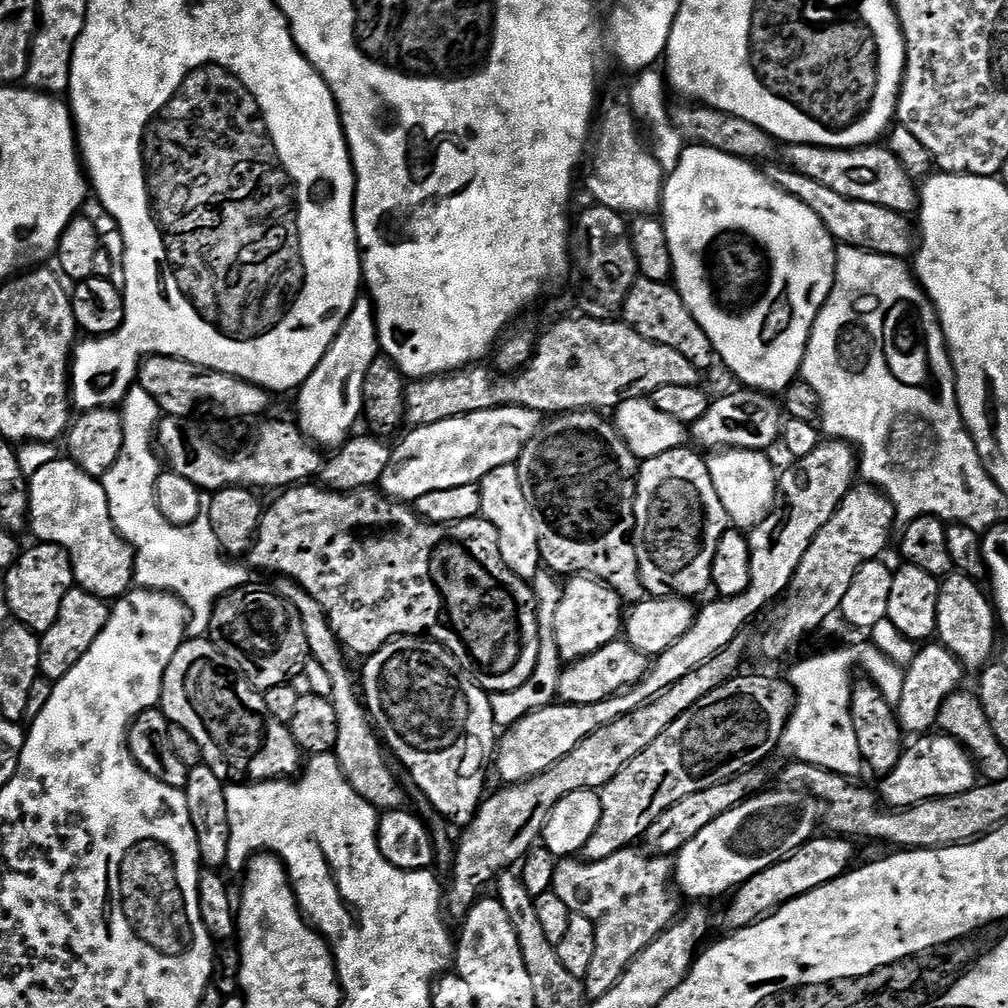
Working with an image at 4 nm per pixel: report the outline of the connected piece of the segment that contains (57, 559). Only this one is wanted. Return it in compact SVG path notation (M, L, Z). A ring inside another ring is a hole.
M39 542L33 545L33 548L25 547L12 567L3 573L2 583L6 586L9 613L31 632L42 634L58 622L62 598L76 584L76 575L72 573L72 559L62 546Z

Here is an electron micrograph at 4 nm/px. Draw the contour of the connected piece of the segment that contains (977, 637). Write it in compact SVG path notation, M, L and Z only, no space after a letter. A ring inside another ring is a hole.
M953 571L952 575L940 580L938 590L938 622L936 636L939 643L954 654L965 669L983 669L997 651L996 632L998 633L998 617L989 593L980 589L981 585L961 572Z

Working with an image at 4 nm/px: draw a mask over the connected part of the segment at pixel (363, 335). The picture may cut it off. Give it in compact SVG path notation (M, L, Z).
M361 294L346 322L342 322L342 330L338 330L334 342L330 342L330 350L326 350L322 362L318 362L314 374L310 374L295 393L295 419L300 431L313 444L324 450L335 450L353 435L352 427L362 420L362 386L366 386L366 370L370 370L370 362L374 362L381 352L380 335L376 329L376 305L367 295Z

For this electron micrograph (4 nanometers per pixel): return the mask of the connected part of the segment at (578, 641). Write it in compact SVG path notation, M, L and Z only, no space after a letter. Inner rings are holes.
M581 575L571 577L563 587L562 602L555 615L554 633L558 654L564 662L586 658L594 654L594 650L602 650L602 646L618 639L622 632L622 601L613 588L593 577Z

